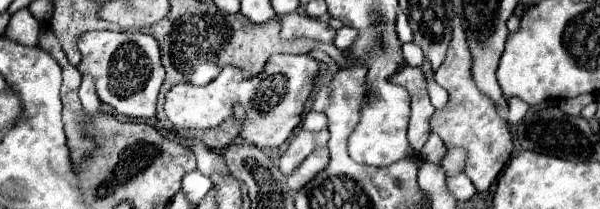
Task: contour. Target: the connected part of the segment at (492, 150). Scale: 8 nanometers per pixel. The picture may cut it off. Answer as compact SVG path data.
M454 18L452 22L452 40L444 58L444 64L436 70L436 82L446 88L450 100L444 110L436 110L430 120L430 132L438 134L444 142L444 146L450 148L462 148L466 150L466 164L464 164L464 174L472 180L476 192L486 192L490 184L498 178L506 162L510 160L510 154L514 150L512 144L512 134L508 124L498 116L494 104L490 98L482 96L478 88L474 86L470 78L470 52L468 44L460 26L460 20Z

